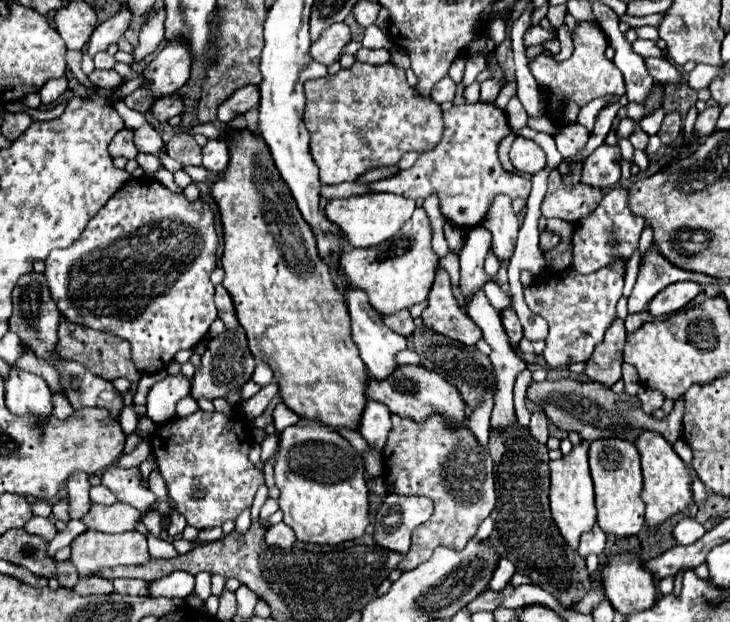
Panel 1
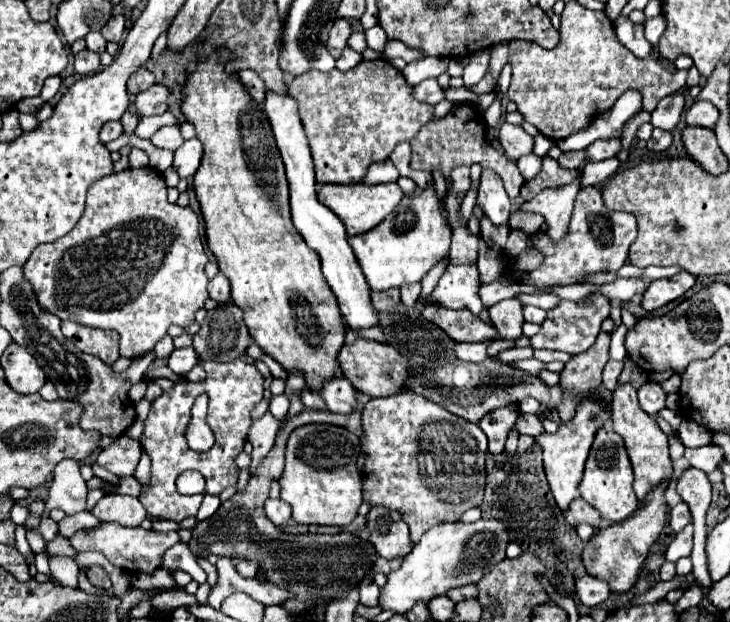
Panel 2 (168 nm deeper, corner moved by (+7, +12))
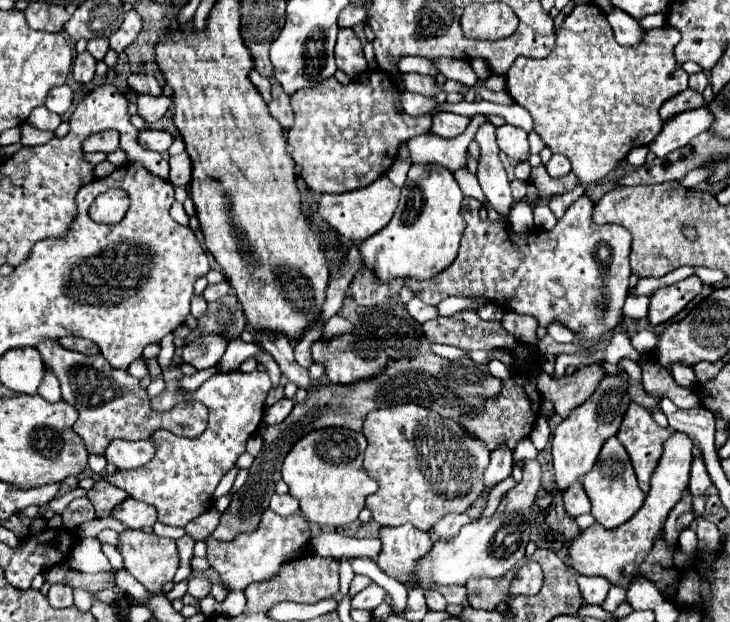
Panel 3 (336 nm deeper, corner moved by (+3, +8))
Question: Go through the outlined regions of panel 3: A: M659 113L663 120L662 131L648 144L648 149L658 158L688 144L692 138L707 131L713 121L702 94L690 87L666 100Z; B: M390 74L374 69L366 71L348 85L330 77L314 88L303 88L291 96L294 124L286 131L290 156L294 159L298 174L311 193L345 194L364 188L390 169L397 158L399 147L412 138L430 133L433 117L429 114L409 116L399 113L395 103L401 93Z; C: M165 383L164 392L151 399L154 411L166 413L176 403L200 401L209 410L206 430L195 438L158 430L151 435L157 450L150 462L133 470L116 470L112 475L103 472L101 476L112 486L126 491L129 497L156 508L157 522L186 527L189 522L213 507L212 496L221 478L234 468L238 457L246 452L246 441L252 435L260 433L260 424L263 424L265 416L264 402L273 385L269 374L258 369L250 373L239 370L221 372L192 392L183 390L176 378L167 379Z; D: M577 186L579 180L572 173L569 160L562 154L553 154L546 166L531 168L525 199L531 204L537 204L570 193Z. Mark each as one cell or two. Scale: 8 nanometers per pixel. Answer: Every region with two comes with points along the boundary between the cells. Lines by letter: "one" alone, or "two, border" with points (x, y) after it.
A: two, border (705, 105), (680, 111), (663, 121)
B: one
C: one
D: two, border (545, 166), (545, 170), (553, 177), (559, 177), (570, 172)

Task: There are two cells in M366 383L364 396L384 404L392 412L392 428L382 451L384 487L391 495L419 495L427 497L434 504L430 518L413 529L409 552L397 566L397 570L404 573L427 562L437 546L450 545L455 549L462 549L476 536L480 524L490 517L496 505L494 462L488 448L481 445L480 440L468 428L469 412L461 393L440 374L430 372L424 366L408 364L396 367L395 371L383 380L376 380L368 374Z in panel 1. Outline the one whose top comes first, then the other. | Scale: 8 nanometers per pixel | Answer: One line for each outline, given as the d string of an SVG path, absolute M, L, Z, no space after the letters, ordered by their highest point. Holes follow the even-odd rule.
M412 364L400 365L389 377L376 380L374 376L366 377L367 388L364 396L370 400L376 400L384 404L392 414L411 418L415 421L423 421L427 416L439 413L447 419L450 426L466 425L469 412L461 393L447 382L440 374L426 370L424 366Z
M439 413L427 416L423 421L391 414L392 428L388 432L382 451L382 466L384 487L391 495L419 495L432 500L433 512L425 523L417 526L412 532L412 543L406 555L397 566L399 572L414 570L424 564L432 556L435 548L440 545L450 545L462 549L476 532L483 520L490 517L496 505L496 488L493 475L493 460L486 446L468 428L468 425L450 426L447 419Z

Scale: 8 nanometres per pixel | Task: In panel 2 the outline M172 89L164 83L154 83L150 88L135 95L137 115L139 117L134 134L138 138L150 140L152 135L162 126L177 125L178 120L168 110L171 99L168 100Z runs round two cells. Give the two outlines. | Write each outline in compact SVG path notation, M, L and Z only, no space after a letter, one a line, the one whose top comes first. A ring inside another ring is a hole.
M154 83L150 88L135 95L135 102L138 117L149 117L165 114L168 110L171 99L168 100L172 89L164 83Z
M166 111L165 114L157 116L139 117L134 134L136 134L138 138L150 140L152 135L155 134L158 129L162 128L162 126L177 124L178 120L174 118L174 114L170 111Z

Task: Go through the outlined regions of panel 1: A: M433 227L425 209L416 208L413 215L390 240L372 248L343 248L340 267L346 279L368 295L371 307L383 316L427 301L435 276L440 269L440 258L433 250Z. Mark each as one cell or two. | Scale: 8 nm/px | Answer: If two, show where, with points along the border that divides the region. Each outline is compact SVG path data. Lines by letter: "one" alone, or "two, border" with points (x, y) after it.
A: one

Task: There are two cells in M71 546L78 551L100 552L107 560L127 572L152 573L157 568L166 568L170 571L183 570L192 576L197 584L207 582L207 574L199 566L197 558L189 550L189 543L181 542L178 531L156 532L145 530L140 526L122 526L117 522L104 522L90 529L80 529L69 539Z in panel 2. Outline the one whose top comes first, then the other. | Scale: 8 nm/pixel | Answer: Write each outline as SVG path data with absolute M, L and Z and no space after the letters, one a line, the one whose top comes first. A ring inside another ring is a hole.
M104 522L90 529L80 529L69 539L71 546L78 551L100 552L106 556L107 560L127 572L147 572L152 573L161 567L163 554L180 541L178 531L156 532L155 530L145 530L140 526L122 526L117 522Z
M179 541L171 548L168 548L163 554L161 568L166 568L170 571L183 570L190 574L197 584L207 582L207 574L199 566L197 558L190 552L189 543Z

